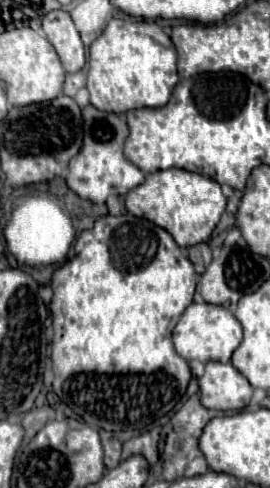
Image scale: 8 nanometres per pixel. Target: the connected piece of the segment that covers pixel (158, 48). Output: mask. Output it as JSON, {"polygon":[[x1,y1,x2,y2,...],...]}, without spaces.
{"polygon":[[112,19,104,33,90,45,88,65,86,87,90,91,90,103,100,111,126,113,130,109,162,107,178,83,174,45,162,27,150,21,130,23]]}

